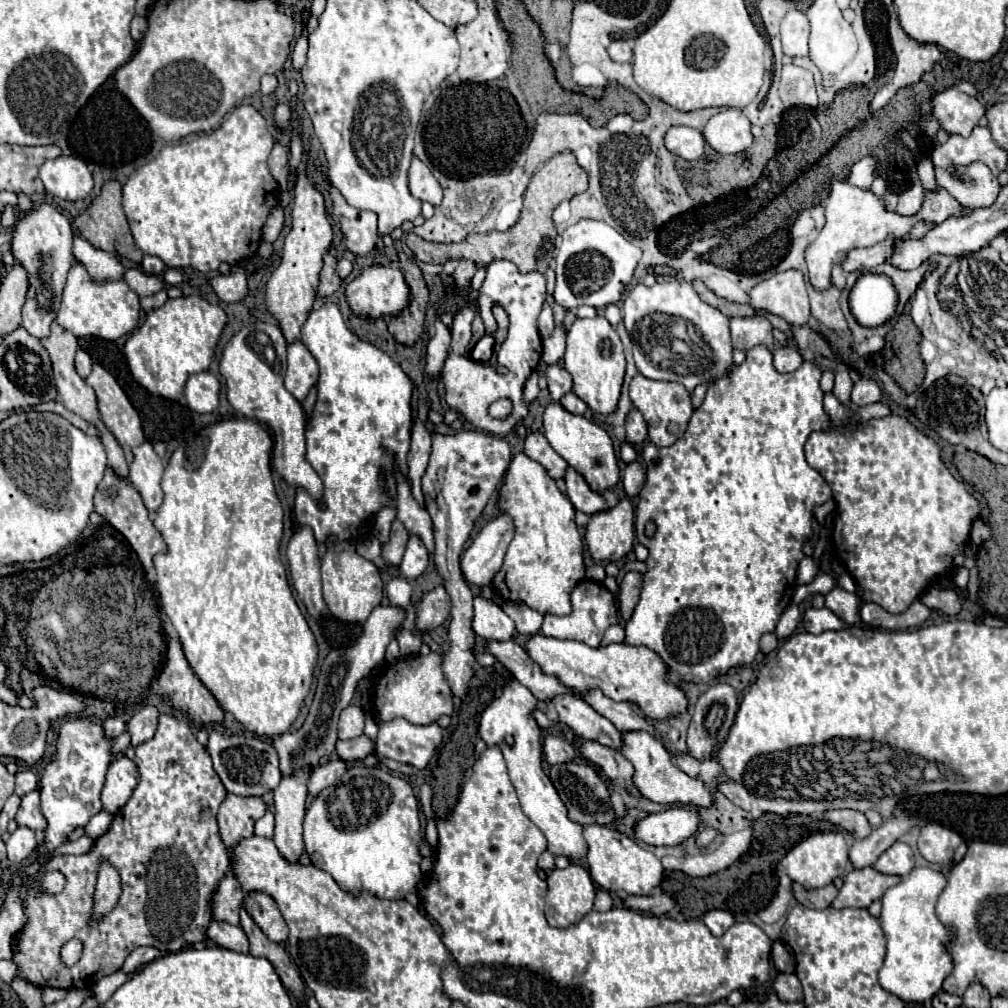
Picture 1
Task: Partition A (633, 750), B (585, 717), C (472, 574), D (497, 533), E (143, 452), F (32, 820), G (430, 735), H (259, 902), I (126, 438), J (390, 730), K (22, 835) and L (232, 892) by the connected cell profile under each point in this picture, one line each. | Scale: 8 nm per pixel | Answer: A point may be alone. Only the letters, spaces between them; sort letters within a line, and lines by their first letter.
A
B
C D
E
F
G J
H
I
K
L

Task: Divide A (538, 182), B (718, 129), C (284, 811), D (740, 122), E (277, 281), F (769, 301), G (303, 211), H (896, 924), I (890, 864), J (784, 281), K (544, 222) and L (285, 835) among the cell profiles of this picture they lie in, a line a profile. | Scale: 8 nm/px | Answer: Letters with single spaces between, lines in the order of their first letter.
A K
B D
C L
E G
F J
H
I

